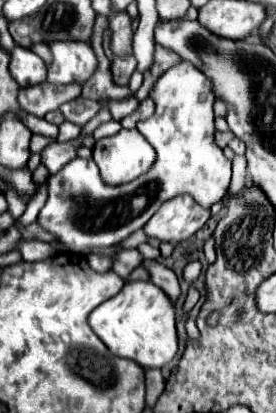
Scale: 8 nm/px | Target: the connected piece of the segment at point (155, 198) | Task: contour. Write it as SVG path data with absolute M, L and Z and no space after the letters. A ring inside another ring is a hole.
M179 60L155 82L149 96L155 102L155 114L137 122L137 130L149 142L159 142L153 170L125 186L113 188L101 180L99 168L91 158L73 158L57 174L49 176L49 198L37 222L75 254L123 242L129 234L143 228L163 202L177 194L191 194L201 206L211 208L229 188L231 160L223 156L223 150L213 140L215 98L205 74L191 62Z

